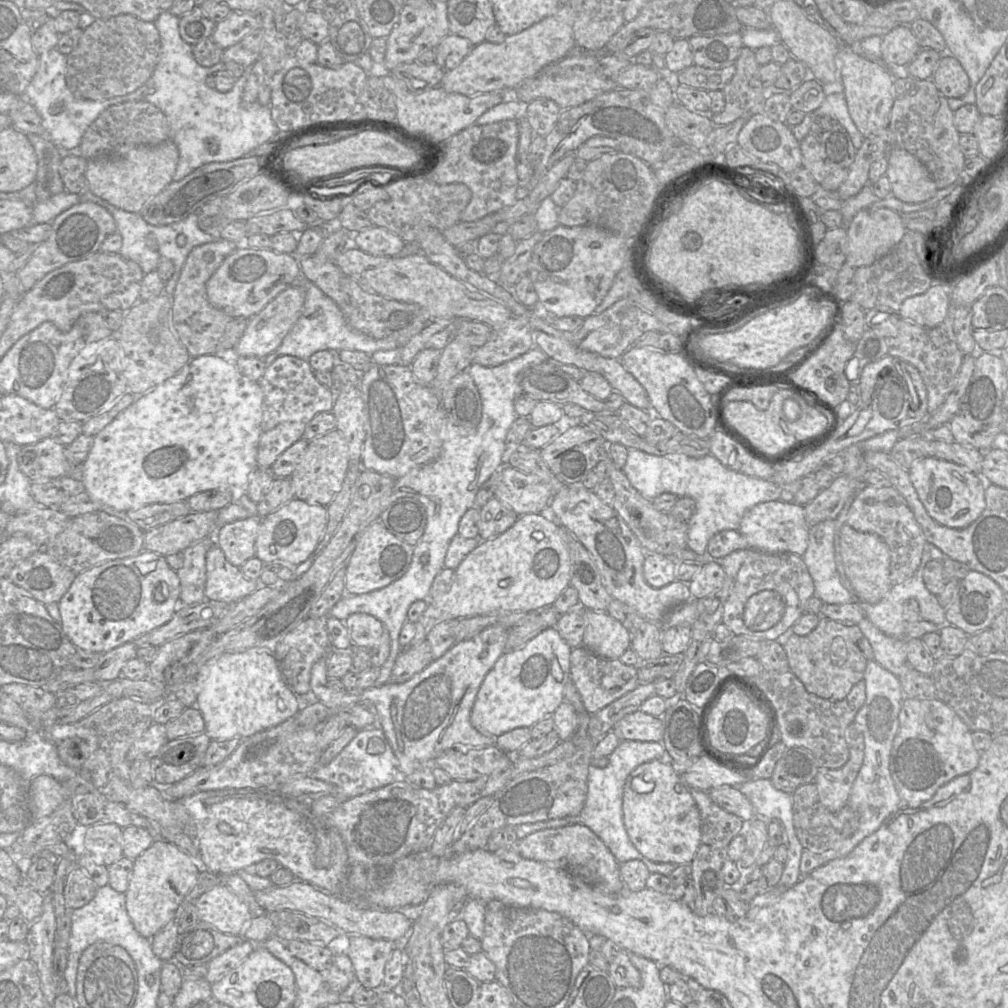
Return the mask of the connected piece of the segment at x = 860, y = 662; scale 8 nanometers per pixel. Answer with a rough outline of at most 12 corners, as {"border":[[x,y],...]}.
{"border":[[821,617],[780,642],[809,692],[842,700],[864,680],[857,624]]}

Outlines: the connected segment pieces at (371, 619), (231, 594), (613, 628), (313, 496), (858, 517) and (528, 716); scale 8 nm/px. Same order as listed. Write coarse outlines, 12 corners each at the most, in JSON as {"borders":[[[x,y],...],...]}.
{"borders":[[[354,613],[344,623],[351,641],[362,649],[378,646],[384,624]],[[214,544],[206,599],[235,604],[259,589]],[[586,610],[583,646],[618,659],[629,631],[607,612]],[[334,429],[309,442],[289,478],[294,498],[327,507],[349,447]],[[863,485],[846,523],[887,544],[892,585],[914,575],[927,540],[893,486]],[[555,627],[504,652],[470,722],[498,737],[553,717],[572,648]]]}

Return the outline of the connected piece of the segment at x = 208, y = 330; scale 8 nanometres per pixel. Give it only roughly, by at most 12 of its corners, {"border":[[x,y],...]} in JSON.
{"border":[[240,245],[190,252],[171,296],[172,325],[191,357],[215,354],[233,319],[206,283]]}

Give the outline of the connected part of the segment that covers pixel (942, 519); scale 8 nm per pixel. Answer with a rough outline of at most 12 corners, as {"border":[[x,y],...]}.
{"border":[[935,457],[910,480],[939,524],[965,528],[986,507],[986,481]]}

